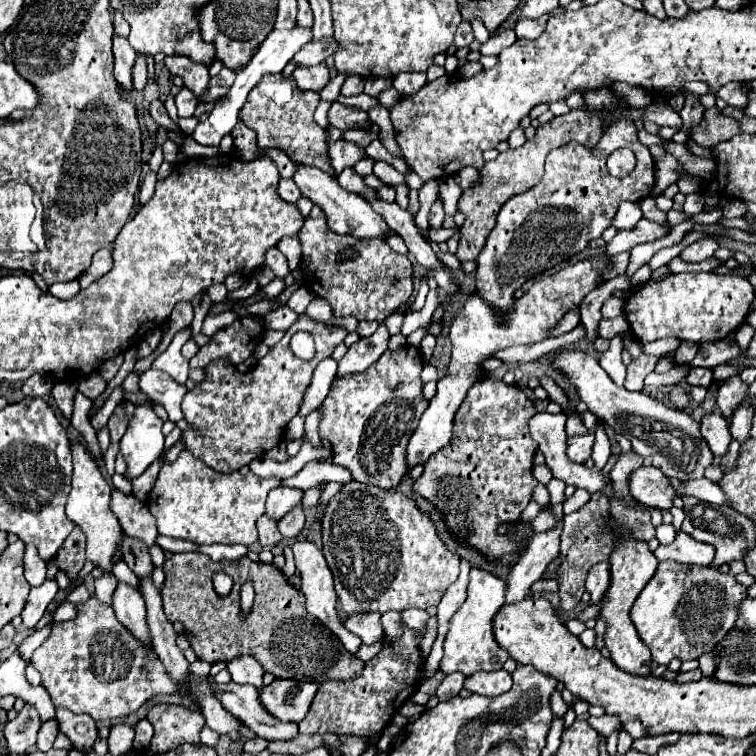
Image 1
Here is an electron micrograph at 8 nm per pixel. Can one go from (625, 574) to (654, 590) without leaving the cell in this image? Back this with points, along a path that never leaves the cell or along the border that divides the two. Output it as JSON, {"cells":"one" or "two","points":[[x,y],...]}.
{"cells":"two","points":[[652,661],[649,647],[641,641],[631,621],[630,610],[641,594],[641,591],[645,588],[645,585],[649,583],[657,572],[660,562]]}

